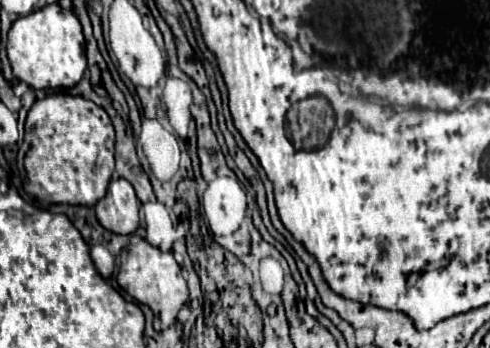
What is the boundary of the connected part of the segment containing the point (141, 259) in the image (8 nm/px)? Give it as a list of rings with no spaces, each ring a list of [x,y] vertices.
[[[137,239],[121,251],[121,269],[117,275],[117,283],[135,301],[147,305],[153,311],[155,331],[165,331],[167,327],[171,327],[177,321],[177,313],[181,311],[181,307],[187,305],[189,301],[187,281],[183,279],[181,267],[173,259],[173,255],[159,251],[157,247],[149,245],[145,239]]]

